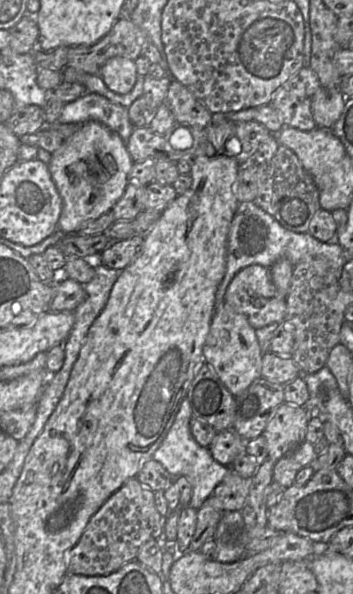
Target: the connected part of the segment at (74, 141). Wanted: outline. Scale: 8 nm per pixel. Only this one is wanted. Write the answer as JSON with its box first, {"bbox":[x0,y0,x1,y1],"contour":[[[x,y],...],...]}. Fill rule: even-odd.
{"bbox":[48,121,134,234],"contour":[[[88,121],[81,124],[79,129],[65,139],[63,144],[51,155],[48,167],[63,201],[57,229],[66,234],[76,233],[86,222],[92,221],[112,210],[129,184],[128,174],[134,164],[122,138],[96,121]]]}

